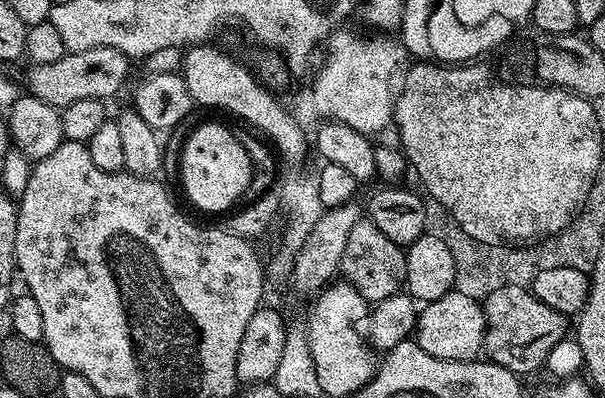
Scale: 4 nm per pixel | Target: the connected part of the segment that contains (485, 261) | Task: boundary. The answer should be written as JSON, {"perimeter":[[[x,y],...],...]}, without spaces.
{"perimeter":[[[425,196],[424,210],[424,234],[441,239],[453,256],[453,290],[458,294],[482,301],[492,291],[498,291],[501,287],[531,286],[534,276],[552,268],[552,257],[560,257],[560,253],[556,253],[555,235],[544,237],[540,242],[525,243],[521,246],[482,243],[481,240],[473,239],[466,231],[462,231],[454,217],[438,203],[438,199]]]}

